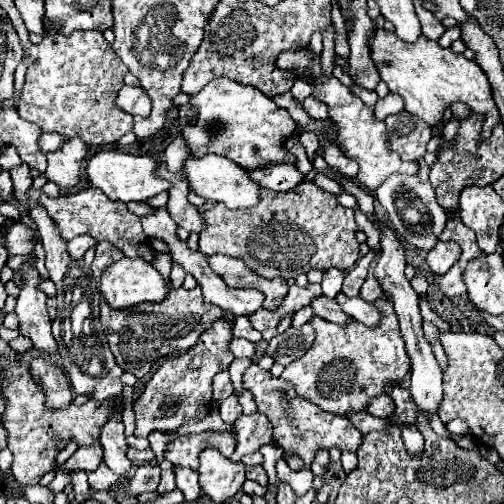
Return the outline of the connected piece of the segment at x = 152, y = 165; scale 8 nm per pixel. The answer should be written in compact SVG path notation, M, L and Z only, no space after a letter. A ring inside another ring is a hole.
M100 151L96 153L88 165L86 175L92 181L94 187L100 187L112 201L120 199L124 203L128 201L146 201L162 191L168 191L172 187L170 181L158 175L160 163L154 155L130 155L122 151Z

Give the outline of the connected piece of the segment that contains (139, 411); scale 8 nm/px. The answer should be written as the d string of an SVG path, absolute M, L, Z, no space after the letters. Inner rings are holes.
M218 319L212 329L204 331L198 343L172 359L166 359L146 383L142 397L134 403L136 411L136 437L146 437L150 431L176 431L186 419L202 419L210 411L212 379L222 369L228 369L234 355L228 351L234 323Z

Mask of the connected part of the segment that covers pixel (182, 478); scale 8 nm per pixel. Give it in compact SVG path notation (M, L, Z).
M174 465L174 473L176 473L176 485L184 493L186 501L198 499L200 485L198 485L198 473L196 473L196 469Z

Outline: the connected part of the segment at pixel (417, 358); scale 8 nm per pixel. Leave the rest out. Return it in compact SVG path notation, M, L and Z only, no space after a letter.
M380 221L382 227L382 235L380 235L380 247L382 247L382 255L378 257L376 263L376 279L380 281L384 293L392 299L398 321L400 321L400 331L402 331L402 339L406 343L406 353L412 361L412 369L410 369L410 395L416 401L420 413L424 417L436 415L442 403L442 371L436 363L436 357L430 349L430 343L424 335L422 329L422 315L420 315L420 307L418 307L418 293L412 289L410 281L404 275L404 267L406 267L406 259L404 259L404 249L400 245L400 241L396 239L394 231L390 231L384 221Z

